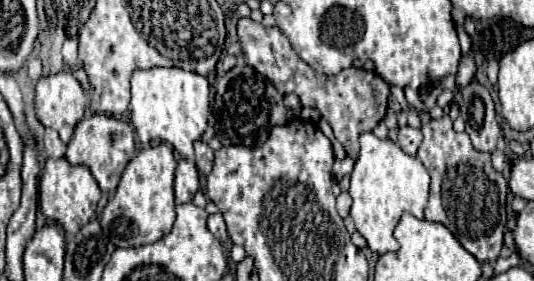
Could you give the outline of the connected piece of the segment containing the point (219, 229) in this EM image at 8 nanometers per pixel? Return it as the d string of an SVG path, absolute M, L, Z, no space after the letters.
M220 212L214 214L214 216L208 216L208 230L210 230L222 244L226 244L226 242L230 240L228 230L226 230L226 222L224 222L224 218L222 218Z

